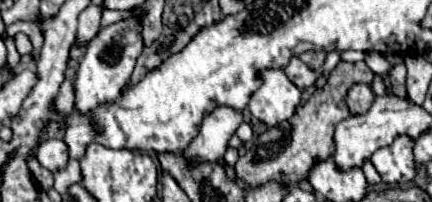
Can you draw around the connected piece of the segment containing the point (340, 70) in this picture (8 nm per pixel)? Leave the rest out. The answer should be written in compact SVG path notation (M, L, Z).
M339 61L337 67L329 73L327 83L321 89L315 89L315 93L309 97L305 105L299 105L295 115L289 121L283 121L277 127L269 127L265 133L261 133L247 149L245 155L239 157L235 163L235 173L239 179L245 179L247 185L261 185L261 181L269 181L269 177L277 177L277 173L285 173L289 181L301 181L307 177L307 171L311 169L313 161L331 157L335 153L335 141L333 133L339 121L351 117L351 111L345 103L347 91L357 85L373 85L373 71L363 63L345 63Z

